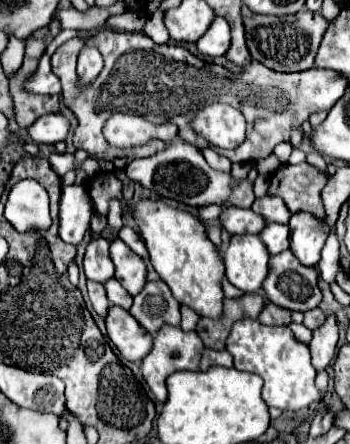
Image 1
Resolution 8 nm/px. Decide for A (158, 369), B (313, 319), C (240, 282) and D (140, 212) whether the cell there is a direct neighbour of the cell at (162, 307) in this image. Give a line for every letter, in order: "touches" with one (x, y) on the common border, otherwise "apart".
A: touches (164, 325)
B: apart
C: apart
D: touches (171, 291)

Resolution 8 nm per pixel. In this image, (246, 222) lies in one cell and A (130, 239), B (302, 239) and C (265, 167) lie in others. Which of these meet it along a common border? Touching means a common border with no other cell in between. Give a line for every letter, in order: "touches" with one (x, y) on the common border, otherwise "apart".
A: apart
B: apart
C: apart

